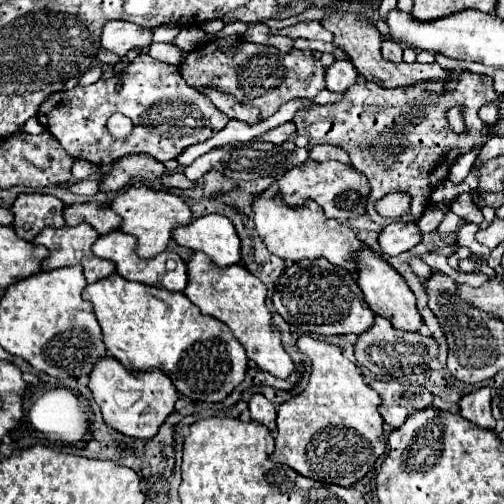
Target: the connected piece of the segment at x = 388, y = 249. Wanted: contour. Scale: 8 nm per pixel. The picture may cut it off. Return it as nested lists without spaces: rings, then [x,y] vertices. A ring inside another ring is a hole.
[[[392,223],[384,227],[378,237],[382,253],[388,257],[410,251],[420,241],[422,241],[422,233],[416,223]]]

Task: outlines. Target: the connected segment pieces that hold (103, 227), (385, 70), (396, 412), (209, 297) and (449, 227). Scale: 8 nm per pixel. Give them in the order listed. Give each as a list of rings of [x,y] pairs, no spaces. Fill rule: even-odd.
[[[74,203],[74,205],[66,207],[64,221],[66,221],[66,225],[88,223],[98,233],[114,231],[122,223],[122,219],[108,205],[96,205],[96,203]]]
[[[366,11],[366,13],[344,13],[344,15],[326,15],[326,19],[322,21],[324,29],[328,29],[334,35],[334,45],[340,47],[342,51],[348,53],[352,65],[358,69],[360,75],[364,75],[368,81],[384,85],[384,87],[410,87],[410,85],[418,85],[418,83],[426,83],[426,81],[450,81],[450,71],[442,69],[438,63],[432,65],[422,65],[422,63],[400,63],[400,65],[392,65],[390,61],[382,59],[380,55],[380,33],[374,25],[374,13]]]
[[[374,381],[372,389],[382,397],[382,405],[378,409],[380,415],[384,417],[384,423],[390,425],[388,429],[400,427],[406,421],[408,413],[430,407],[430,399],[432,399],[432,393],[428,389],[414,387],[414,395],[408,395],[406,387],[402,387],[400,383]]]
[[[196,251],[192,255],[192,259],[188,261],[188,285],[184,289],[184,295],[194,305],[198,305],[198,309],[202,313],[212,315],[212,317],[220,319],[222,323],[226,323],[230,327],[230,331],[234,333],[234,337],[244,345],[248,359],[254,361],[262,371],[268,371],[268,373],[272,373],[274,377],[280,377],[280,379],[286,379],[294,371],[294,363],[280,343],[280,333],[272,327],[272,315],[270,315],[270,311],[264,303],[266,301],[266,287],[258,277],[252,277],[252,273],[248,273],[248,269],[244,269],[244,265],[236,263],[236,265],[228,265],[228,267],[222,269],[222,267],[214,265],[204,253]]]
[[[448,209],[448,213],[446,213],[444,221],[442,221],[442,223],[440,223],[440,227],[438,227],[438,233],[440,233],[440,237],[442,237],[442,239],[446,239],[450,247],[456,247],[454,233],[458,231],[460,223],[462,223],[462,219],[460,219],[458,215],[454,215],[454,213]]]

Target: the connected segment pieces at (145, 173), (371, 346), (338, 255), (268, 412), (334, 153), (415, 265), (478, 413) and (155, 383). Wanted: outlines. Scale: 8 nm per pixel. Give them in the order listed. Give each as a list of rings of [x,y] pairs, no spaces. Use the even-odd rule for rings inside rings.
[[[144,155],[124,157],[124,159],[116,161],[112,165],[110,173],[102,179],[100,191],[120,191],[130,181],[134,181],[134,177],[140,177],[144,181],[154,183],[156,179],[162,179],[168,173],[170,171],[164,167],[164,163],[152,161],[152,157],[144,157]]]
[[[376,315],[376,323],[372,329],[360,335],[356,347],[356,361],[370,369],[378,379],[386,381],[400,381],[408,375],[420,375],[428,371],[428,361],[438,359],[438,341],[432,335],[422,333],[408,333],[408,331],[396,331],[392,323],[388,323],[384,317]]]
[[[260,193],[252,197],[252,211],[254,211],[256,231],[260,233],[264,245],[270,249],[272,255],[290,261],[300,261],[302,257],[308,259],[324,257],[348,271],[356,269],[354,257],[364,243],[358,241],[358,237],[352,233],[350,227],[338,223],[336,219],[328,219],[318,203],[308,199],[298,207],[286,207],[280,195]]]
[[[262,393],[252,395],[252,399],[248,403],[248,409],[250,409],[250,415],[252,415],[254,421],[266,425],[268,429],[276,427],[276,409]]]
[[[314,145],[310,149],[310,159],[316,161],[328,161],[328,159],[336,159],[340,163],[350,163],[346,151],[342,147],[334,147],[334,145]]]
[[[418,257],[410,259],[410,267],[412,267],[412,271],[414,271],[422,281],[428,281],[428,277],[432,277],[432,269],[430,269],[422,259],[418,259]]]
[[[490,387],[476,389],[460,399],[460,415],[464,419],[476,423],[478,427],[494,429],[496,421],[494,421],[492,411],[490,411],[490,401],[492,401],[492,389]]]
[[[106,355],[90,371],[88,389],[98,403],[104,423],[128,437],[150,439],[158,433],[158,427],[174,411],[174,401],[178,391],[172,385],[172,379],[162,371],[128,371],[120,361]]]

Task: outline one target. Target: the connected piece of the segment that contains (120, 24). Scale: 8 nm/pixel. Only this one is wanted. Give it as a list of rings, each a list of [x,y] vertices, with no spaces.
[[[108,21],[102,33],[102,47],[124,57],[130,49],[144,49],[152,43],[152,27],[142,27],[128,21]]]

